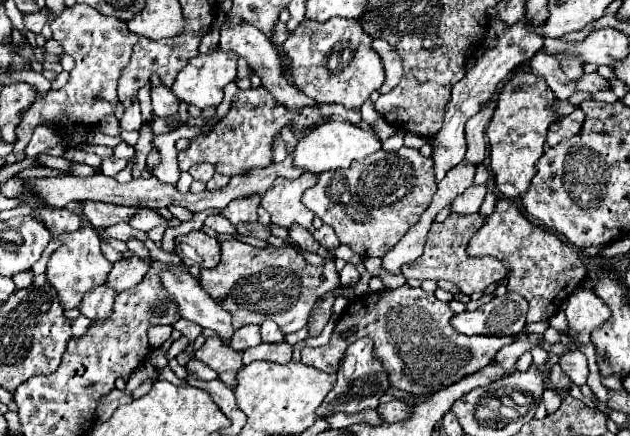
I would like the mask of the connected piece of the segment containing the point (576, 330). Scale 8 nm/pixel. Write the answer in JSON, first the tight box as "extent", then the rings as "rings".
{"extent":[565,289,611,345],"rings":[[[585,289],[575,291],[569,297],[565,315],[569,323],[569,337],[579,341],[581,345],[587,345],[593,329],[601,327],[611,317],[609,307],[593,291]]]}

